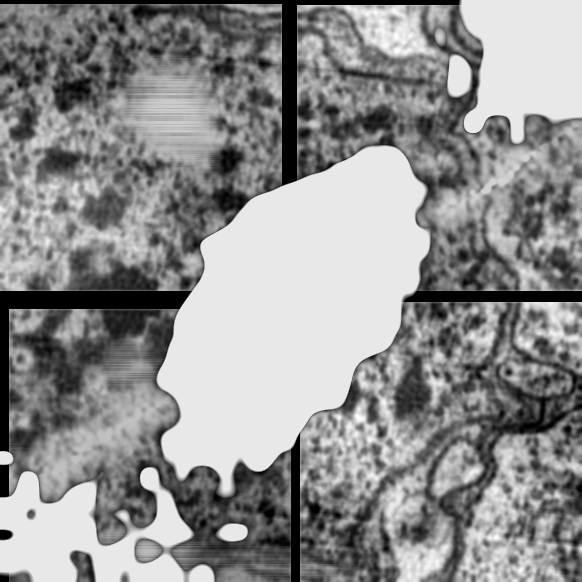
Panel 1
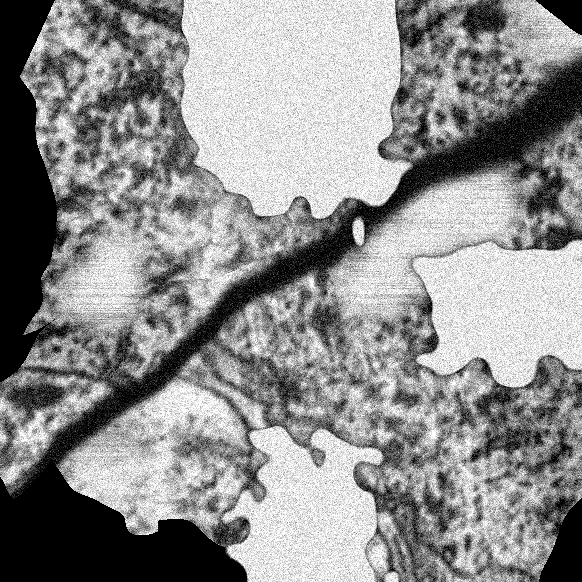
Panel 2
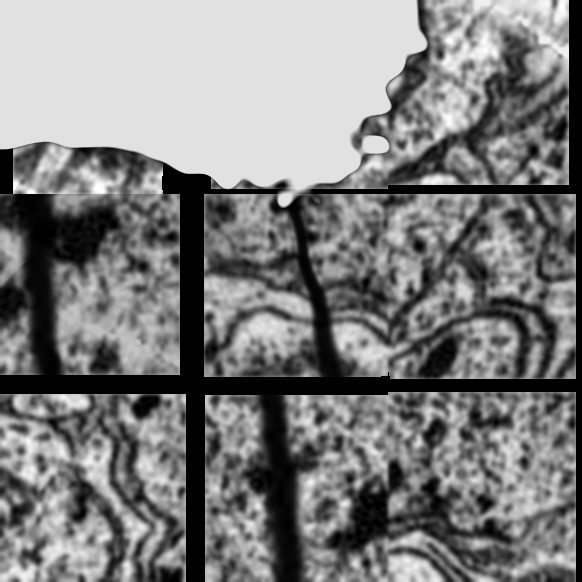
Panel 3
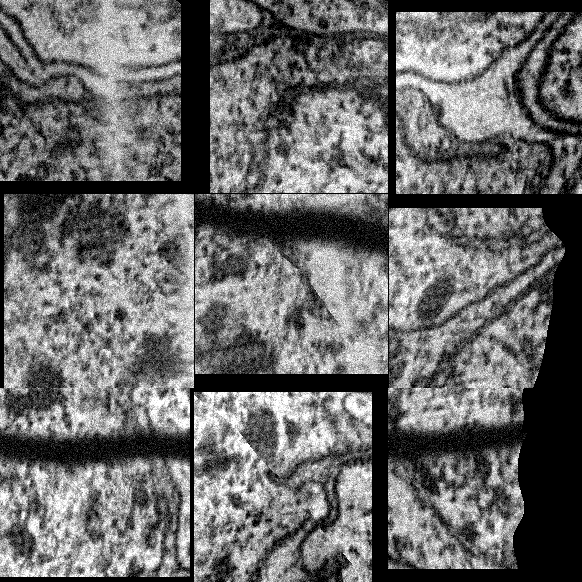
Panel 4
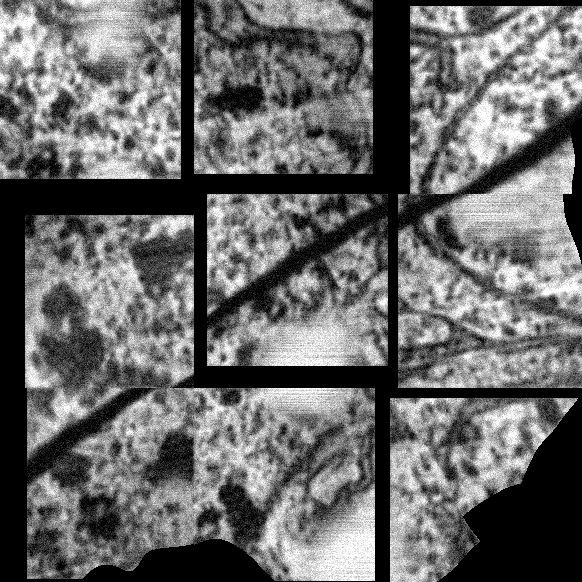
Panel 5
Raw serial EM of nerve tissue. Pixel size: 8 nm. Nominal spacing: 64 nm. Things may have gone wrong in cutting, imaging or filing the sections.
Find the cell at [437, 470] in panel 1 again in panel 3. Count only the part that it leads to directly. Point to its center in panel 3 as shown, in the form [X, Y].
[538, 65]

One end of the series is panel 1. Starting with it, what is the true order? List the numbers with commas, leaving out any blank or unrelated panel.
1, 4, 5, 3, 2

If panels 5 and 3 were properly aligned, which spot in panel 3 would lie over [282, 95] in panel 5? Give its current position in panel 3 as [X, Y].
[241, 211]

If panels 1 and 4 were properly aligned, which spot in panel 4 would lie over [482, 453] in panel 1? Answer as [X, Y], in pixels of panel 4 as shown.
[332, 485]

